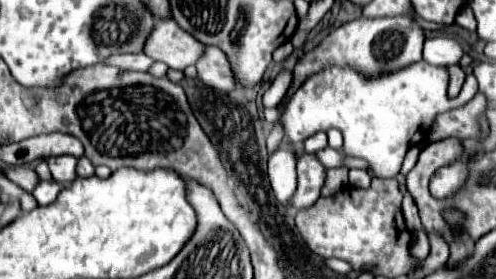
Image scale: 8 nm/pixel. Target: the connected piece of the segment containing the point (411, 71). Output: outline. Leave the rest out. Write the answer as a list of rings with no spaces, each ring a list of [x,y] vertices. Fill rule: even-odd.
[[[425,60],[381,78],[361,78],[351,68],[329,68],[311,76],[297,90],[297,96],[285,108],[281,124],[287,142],[293,142],[293,146],[301,146],[317,132],[337,128],[343,134],[345,156],[367,160],[379,178],[395,178],[407,150],[427,138],[433,118],[467,104],[477,92],[477,80],[469,74],[461,94],[449,98],[447,80],[445,68],[431,66]]]

